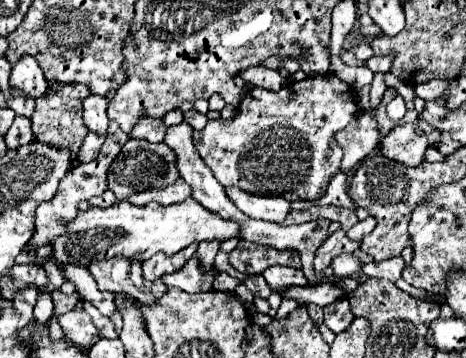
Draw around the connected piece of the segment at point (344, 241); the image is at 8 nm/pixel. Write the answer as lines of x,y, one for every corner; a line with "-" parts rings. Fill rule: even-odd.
338,230
338,232
330,234
328,240
316,250
314,270
316,270
318,274
322,274
322,270
330,266
330,262
332,262
334,256
338,256
338,254
342,254
342,252
354,252
354,250
358,250
358,248
360,248
360,242
350,240
344,230

